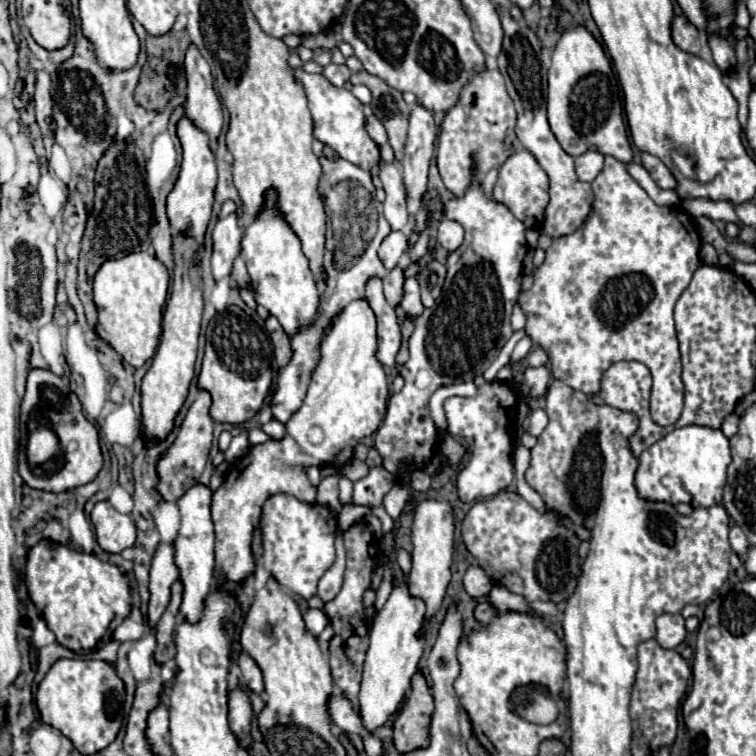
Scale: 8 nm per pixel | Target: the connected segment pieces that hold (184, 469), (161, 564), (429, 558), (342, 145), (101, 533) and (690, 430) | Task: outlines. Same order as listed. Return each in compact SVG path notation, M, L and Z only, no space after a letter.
M199 390L197 400L191 404L173 446L163 454L163 458L157 464L157 472L159 472L157 490L161 492L163 500L175 502L177 498L183 496L183 492L185 492L185 488L189 488L189 484L195 484L199 480L199 476L207 464L211 444L213 444L213 424L215 422L209 416L209 408L211 408L211 394L207 390Z
M159 542L153 562L151 562L151 600L149 600L149 624L155 626L165 606L171 598L171 584L179 578L179 568L175 564L173 542Z
M423 500L417 504L413 514L411 542L413 542L413 568L409 572L409 590L413 596L423 598L427 604L429 618L441 606L441 600L451 582L451 564L453 564L453 506L447 500Z
M297 68L299 74L295 74L307 94L309 110L313 116L315 126L315 138L323 144L331 146L343 160L349 160L365 170L365 138L371 138L365 130L365 116L363 116L363 104L353 96L347 88L335 88L331 82L327 82L321 74L307 74L301 68Z
M97 502L91 510L97 542L105 552L123 552L135 544L135 524L127 514L117 512L109 502Z
M683 426L669 432L657 444L649 446L641 456L637 468L637 492L645 500L659 502L687 502L693 508L709 508L721 504L721 494L727 480L727 466L731 464L729 440L721 430L709 426Z

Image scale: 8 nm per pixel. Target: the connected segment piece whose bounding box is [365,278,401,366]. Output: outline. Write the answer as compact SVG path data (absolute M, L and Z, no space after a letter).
M377 278L369 280L365 298L369 298L369 306L377 316L377 338L379 338L377 358L381 360L383 366L395 366L395 356L401 348L401 326L395 308L391 308L383 296L381 280Z

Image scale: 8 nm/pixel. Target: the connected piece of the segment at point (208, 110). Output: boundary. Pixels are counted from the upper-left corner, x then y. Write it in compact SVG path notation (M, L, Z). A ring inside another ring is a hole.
M195 46L189 48L185 56L185 74L187 74L187 118L209 136L211 150L217 148L217 138L223 128L221 106L213 90L213 78L209 64L199 54Z

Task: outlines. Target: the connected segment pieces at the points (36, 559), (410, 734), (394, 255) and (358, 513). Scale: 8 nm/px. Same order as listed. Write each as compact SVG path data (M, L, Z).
M47 538L37 542L29 552L27 552L27 566L25 566L25 584L29 598L45 618L47 626L55 634L57 642L73 652L87 652L95 650L101 638L105 636L111 620L115 616L125 618L131 610L131 594L129 594L129 584L125 574L119 572L117 566L109 562L101 562L95 554L85 554L79 552L67 544L55 544Z
M417 672L411 678L411 690L393 724L393 742L401 754L429 744L427 728L431 712L433 698L429 694L429 686L425 682L423 672Z
M391 232L381 248L379 248L379 256L381 256L381 262L387 270L393 270L397 264L399 264L399 258L407 252L409 244L407 244L407 238L401 234L401 232Z
M345 504L341 514L339 514L339 528L345 530L349 528L349 524L353 524L353 520L361 520L361 516L371 514L369 506L359 506L359 504Z

